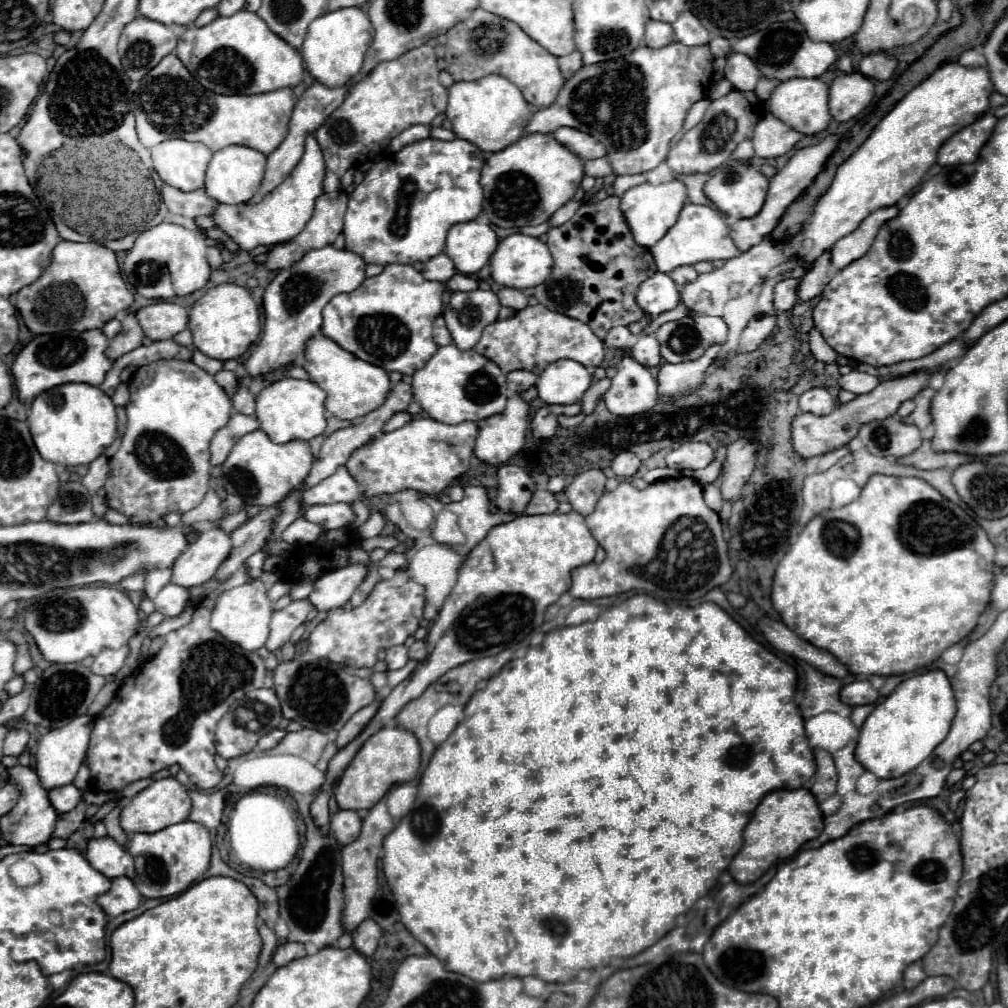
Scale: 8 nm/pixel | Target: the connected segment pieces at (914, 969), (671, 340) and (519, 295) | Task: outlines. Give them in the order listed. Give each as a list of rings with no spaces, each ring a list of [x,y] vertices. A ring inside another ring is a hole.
[[[914,962],[914,964],[910,964],[910,966],[906,968],[906,972],[904,972],[904,986],[906,986],[906,988],[916,988],[924,978],[926,978],[926,974],[924,974],[922,966],[920,966],[918,962]]]
[[[686,316],[678,322],[666,322],[656,330],[662,358],[680,364],[700,358],[706,348],[720,344],[728,336],[728,326],[716,316]]]
[[[502,288],[498,292],[498,298],[500,298],[502,306],[510,306],[516,312],[528,306],[528,296],[522,290],[516,290],[516,288]]]

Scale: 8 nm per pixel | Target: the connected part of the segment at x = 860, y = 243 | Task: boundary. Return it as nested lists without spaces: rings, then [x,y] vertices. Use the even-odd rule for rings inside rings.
[[[896,206],[880,208],[880,210],[872,212],[868,218],[864,218],[856,232],[840,238],[830,250],[834,268],[842,270],[842,268],[846,268],[846,264],[852,264],[854,260],[862,258],[870,250],[870,244],[874,244],[874,236],[878,234],[880,226],[884,222],[888,222],[890,218],[894,218],[896,214],[898,214]]]

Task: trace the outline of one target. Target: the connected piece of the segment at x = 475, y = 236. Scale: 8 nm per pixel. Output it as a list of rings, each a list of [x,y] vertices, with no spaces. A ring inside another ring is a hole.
[[[472,220],[464,224],[454,224],[448,230],[444,252],[450,256],[458,272],[470,276],[488,264],[496,246],[498,238],[494,230],[488,224]]]

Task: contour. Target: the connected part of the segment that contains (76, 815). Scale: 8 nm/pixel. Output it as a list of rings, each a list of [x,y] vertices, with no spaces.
[[[80,802],[74,810],[70,810],[66,814],[60,814],[58,816],[58,828],[56,828],[54,836],[70,838],[70,834],[74,834],[80,828],[80,824],[84,822],[84,812],[86,812],[86,804]]]

